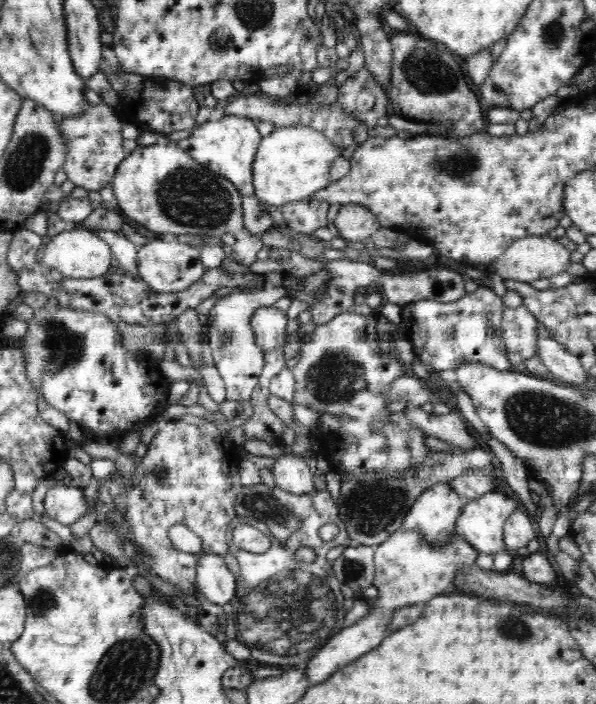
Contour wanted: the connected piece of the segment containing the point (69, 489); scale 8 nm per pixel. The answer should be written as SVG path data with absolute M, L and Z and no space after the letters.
M58 485L47 490L44 504L46 514L66 526L73 525L90 512L92 506L85 501L84 489L76 486Z

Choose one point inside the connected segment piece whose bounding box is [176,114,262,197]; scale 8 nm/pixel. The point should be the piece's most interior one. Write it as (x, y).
(227, 145)

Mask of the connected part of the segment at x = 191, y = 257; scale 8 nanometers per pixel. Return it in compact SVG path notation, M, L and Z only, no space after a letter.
M161 237L153 238L153 241L139 247L136 263L140 279L145 280L154 291L162 293L190 288L207 270L202 263L200 250L190 247L182 238L174 242L162 240Z

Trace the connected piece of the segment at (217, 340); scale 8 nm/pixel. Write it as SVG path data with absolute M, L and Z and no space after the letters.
M284 286L264 288L257 292L234 292L234 294L218 300L208 315L208 343L212 349L215 367L225 382L226 399L250 401L265 364L265 350L256 344L251 327L252 315L258 308L273 306L277 300L286 296L288 297L288 292Z

